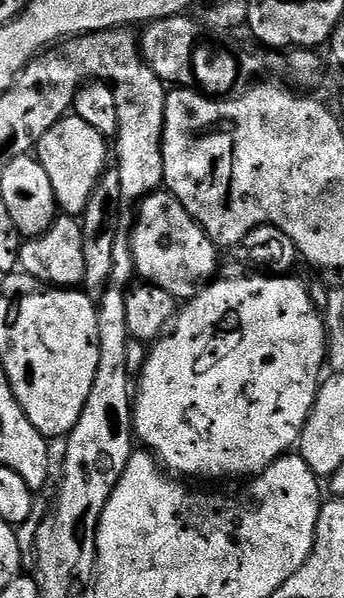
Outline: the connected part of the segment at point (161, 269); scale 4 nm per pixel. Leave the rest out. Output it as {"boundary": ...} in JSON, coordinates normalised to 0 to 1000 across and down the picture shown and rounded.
{"boundary":[[[483,318],[442,321],[401,343],[392,380],[378,383],[387,438],[407,470],[453,475],[468,485],[541,505],[564,498],[581,480],[628,460],[625,421],[631,410],[596,391],[596,385]]]}

